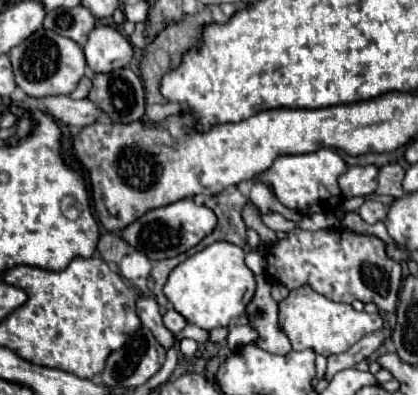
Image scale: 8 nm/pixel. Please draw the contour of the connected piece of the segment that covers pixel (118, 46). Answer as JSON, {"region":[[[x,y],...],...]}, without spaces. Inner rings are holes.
{"region":[[[103,24],[93,28],[83,52],[93,72],[111,72],[115,68],[123,68],[133,58],[131,42],[115,26]]]}

